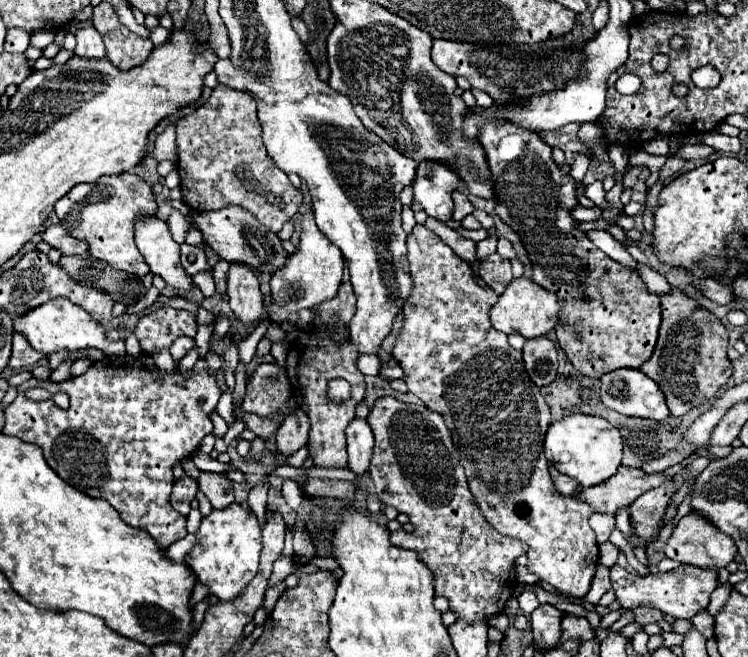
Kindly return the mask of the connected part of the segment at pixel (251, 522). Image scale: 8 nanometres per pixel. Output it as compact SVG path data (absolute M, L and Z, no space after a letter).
M239 503L229 505L229 509L217 511L213 509L211 515L207 515L201 521L201 527L195 533L197 541L193 549L187 553L185 563L191 565L197 579L205 583L211 593L223 601L235 599L241 589L247 587L247 583L255 577L259 567L259 553L261 553L261 527L257 517L241 507Z

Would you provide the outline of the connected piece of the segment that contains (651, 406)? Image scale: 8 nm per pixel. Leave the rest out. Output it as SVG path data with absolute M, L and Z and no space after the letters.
M615 369L601 377L601 401L629 417L663 421L669 415L663 391L639 369Z

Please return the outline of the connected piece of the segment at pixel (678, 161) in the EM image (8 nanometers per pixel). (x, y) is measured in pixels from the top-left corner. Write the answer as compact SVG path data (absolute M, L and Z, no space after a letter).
M669 157L667 159L667 163L663 165L663 169L661 169L661 175L659 175L659 179L669 179L671 175L675 175L677 171L681 171L683 169L683 165L687 163L687 159L683 159L683 157Z

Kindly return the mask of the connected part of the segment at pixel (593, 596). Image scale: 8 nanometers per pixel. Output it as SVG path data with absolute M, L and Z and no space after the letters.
M599 563L599 565L597 565L597 573L595 573L593 581L591 581L591 589L589 589L585 601L591 603L591 605L597 605L597 601L599 601L609 589L611 589L611 583L609 583L609 569Z

